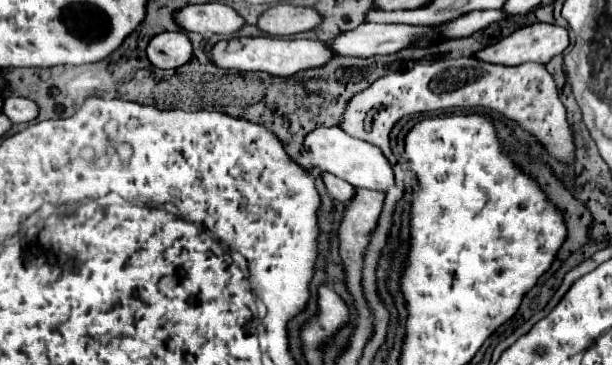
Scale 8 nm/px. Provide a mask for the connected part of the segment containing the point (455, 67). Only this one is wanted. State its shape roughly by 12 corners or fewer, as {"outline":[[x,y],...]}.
{"outline":[[474,57],[416,65],[354,95],[340,127],[392,155],[402,117],[494,109],[574,163],[552,75]]}

